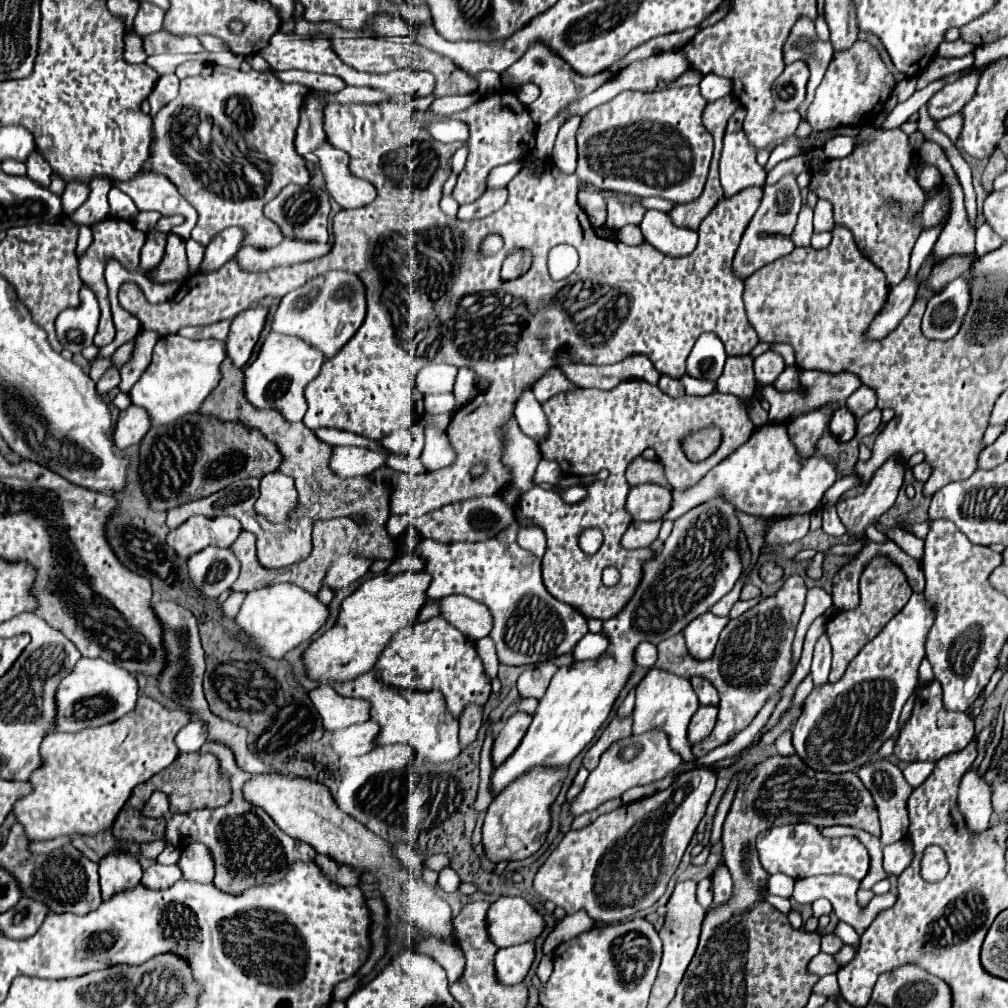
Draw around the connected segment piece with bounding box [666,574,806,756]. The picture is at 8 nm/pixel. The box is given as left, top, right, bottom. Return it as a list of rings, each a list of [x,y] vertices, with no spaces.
[[[798,574],[786,578],[784,586],[776,594],[764,596],[754,608],[744,612],[740,618],[728,622],[728,626],[720,634],[712,660],[700,662],[686,654],[686,662],[678,664],[676,656],[680,652],[676,650],[676,646],[682,646],[684,638],[676,634],[666,640],[666,670],[686,678],[702,676],[710,680],[720,694],[720,720],[716,722],[712,734],[706,740],[692,746],[692,754],[704,756],[716,746],[726,744],[734,734],[738,734],[752,722],[752,718],[762,708],[766,698],[774,690],[786,684],[792,672],[790,648],[792,648],[796,624],[804,610],[804,598],[806,598],[804,578]]]

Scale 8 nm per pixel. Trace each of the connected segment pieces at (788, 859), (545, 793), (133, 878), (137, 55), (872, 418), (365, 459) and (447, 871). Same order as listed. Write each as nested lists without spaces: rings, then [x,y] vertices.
[[[810,822],[786,824],[786,826],[778,826],[762,832],[758,836],[758,854],[760,854],[762,866],[770,874],[782,872],[794,880],[816,876],[816,874],[844,874],[844,876],[862,880],[870,864],[868,850],[858,838],[852,838],[852,836],[826,838]]]
[[[534,768],[492,800],[482,826],[482,846],[492,862],[522,860],[542,846],[550,828],[548,808],[556,800],[566,774],[566,768]]]
[[[108,854],[100,862],[100,888],[102,888],[102,900],[112,898],[120,890],[128,890],[132,886],[138,886],[142,878],[142,868],[136,858],[130,858],[126,854]]]
[[[132,32],[132,34],[128,34],[128,36],[124,36],[124,60],[128,62],[128,64],[142,64],[142,62],[146,62],[146,52],[144,52],[144,48],[142,48],[142,38],[136,34],[136,32]]]
[[[874,408],[872,412],[868,412],[866,416],[862,416],[856,424],[856,434],[862,438],[862,436],[868,436],[872,434],[876,428],[880,426],[880,410]]]
[[[354,446],[332,448],[330,470],[340,478],[366,476],[380,466],[384,466],[384,456],[378,452],[362,450],[362,448],[354,448]]]
[[[442,868],[442,870],[438,872],[438,886],[440,886],[442,890],[454,892],[454,890],[458,888],[458,884],[460,884],[460,878],[456,876],[456,872],[454,872],[452,868]]]

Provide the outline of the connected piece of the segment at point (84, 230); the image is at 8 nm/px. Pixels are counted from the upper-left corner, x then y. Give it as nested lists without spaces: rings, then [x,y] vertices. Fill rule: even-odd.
[[[80,224],[78,228],[80,228],[80,238],[78,238],[78,250],[76,250],[76,254],[80,256],[90,246],[90,242],[92,242],[92,230],[88,226],[84,226],[84,224]]]

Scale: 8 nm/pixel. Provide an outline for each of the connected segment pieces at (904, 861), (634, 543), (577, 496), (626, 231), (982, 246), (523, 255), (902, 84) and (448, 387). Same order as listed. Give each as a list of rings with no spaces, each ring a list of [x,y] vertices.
[[[900,840],[884,848],[884,870],[898,876],[912,862],[912,844],[910,840]]]
[[[632,522],[622,538],[624,548],[644,548],[650,546],[658,538],[662,522]]]
[[[554,486],[554,492],[568,504],[574,504],[574,502],[580,502],[584,496],[586,496],[586,488],[582,486],[572,486],[568,490],[560,490],[558,486]]]
[[[627,225],[618,231],[617,239],[629,246],[638,246],[645,241],[639,226]]]
[[[986,222],[976,228],[976,252],[980,256],[992,252],[994,248],[1000,248],[1000,244],[1004,244],[1004,240],[996,232],[992,232]]]
[[[514,252],[512,256],[508,256],[502,264],[502,280],[512,280],[522,276],[530,266],[530,254],[528,252]]]
[[[904,78],[904,80],[900,80],[896,84],[894,94],[896,94],[898,102],[904,102],[904,100],[908,100],[914,94],[914,90],[916,90],[916,78]]]
[[[428,364],[418,372],[416,388],[424,396],[434,394],[434,392],[452,392],[456,372],[458,368],[448,366],[448,364]]]

